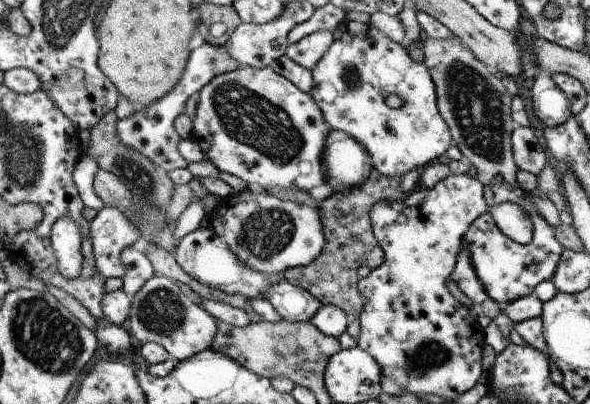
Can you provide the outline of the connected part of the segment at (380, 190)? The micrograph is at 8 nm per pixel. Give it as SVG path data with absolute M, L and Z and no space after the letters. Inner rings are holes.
M377 169L371 172L371 178L365 184L359 185L359 188L352 188L348 193L333 193L323 201L319 202L320 213L322 216L323 232L326 237L326 246L322 248L322 254L313 262L302 267L290 268L283 272L285 280L289 281L293 286L298 286L308 290L315 298L320 300L321 305L335 305L349 317L353 322L363 310L364 300L358 289L357 268L366 264L367 256L377 246L378 242L372 232L372 224L370 221L370 210L377 201L399 201L404 198L405 194L401 190L401 180L403 176L388 177L381 174Z

